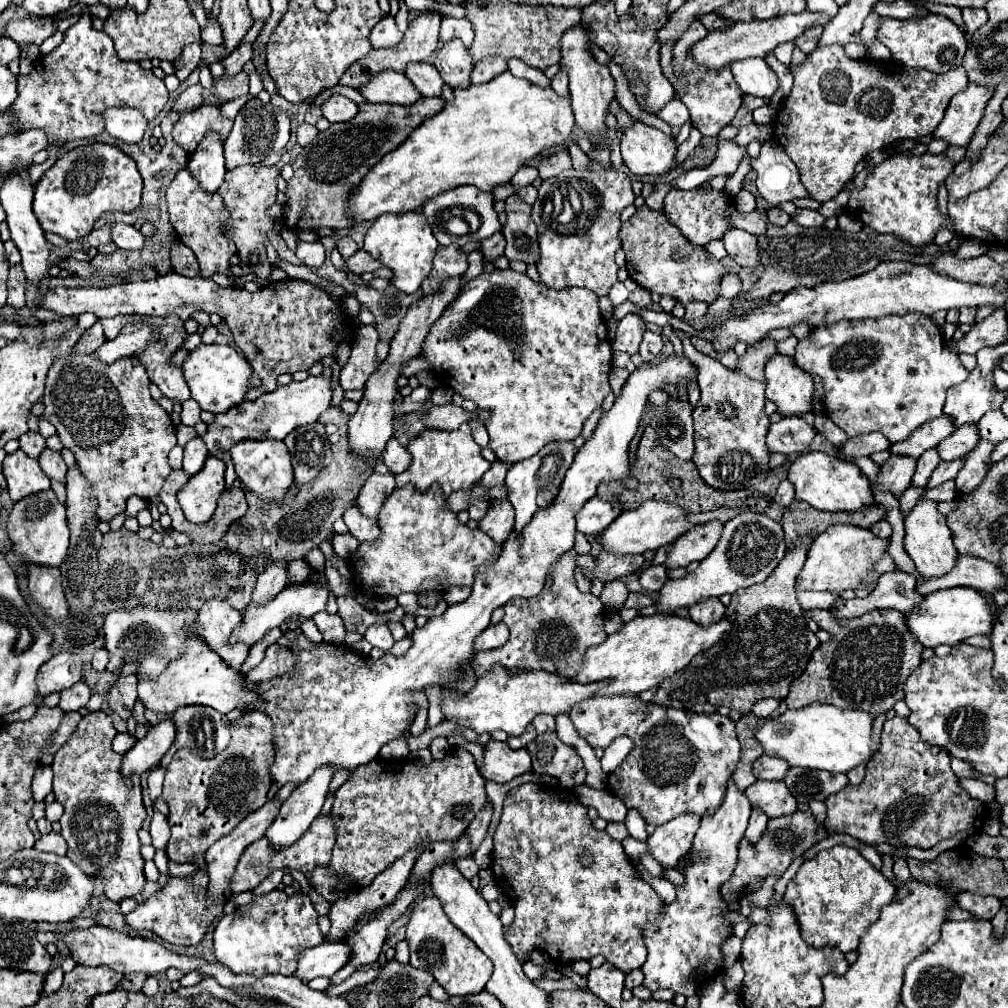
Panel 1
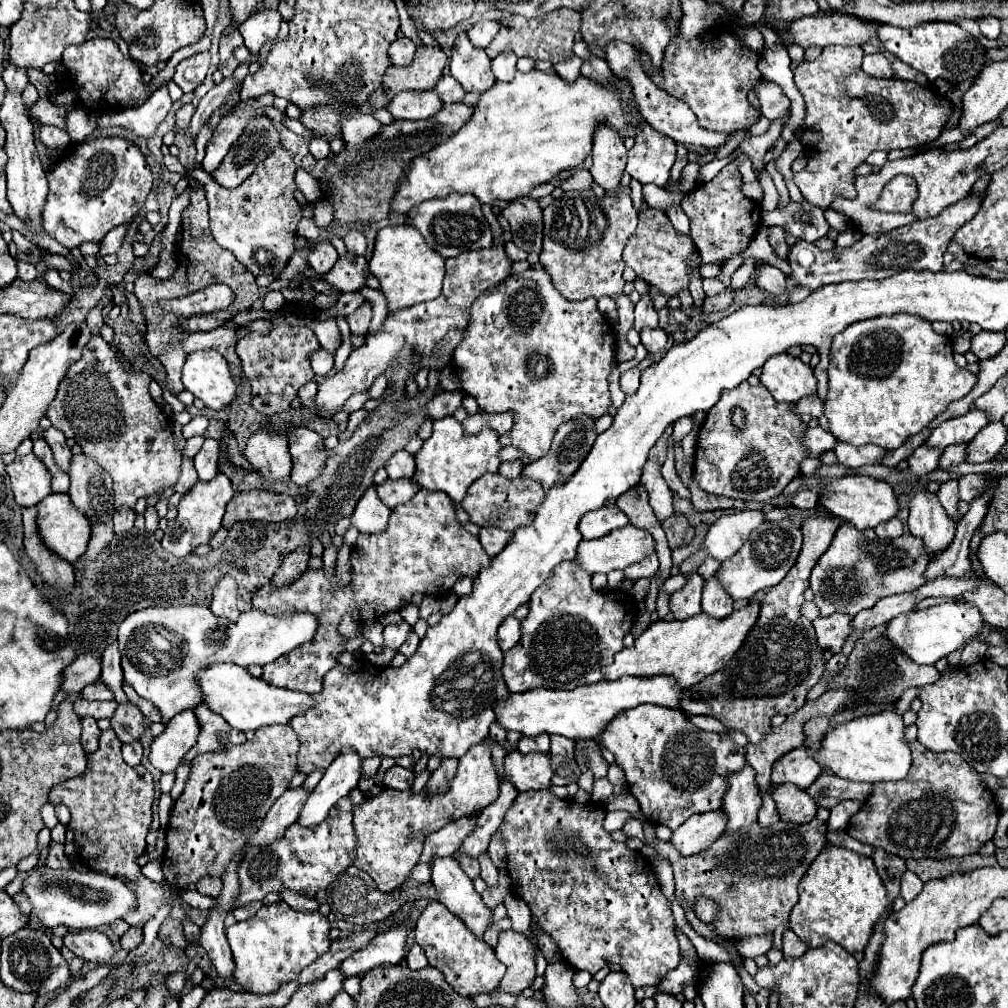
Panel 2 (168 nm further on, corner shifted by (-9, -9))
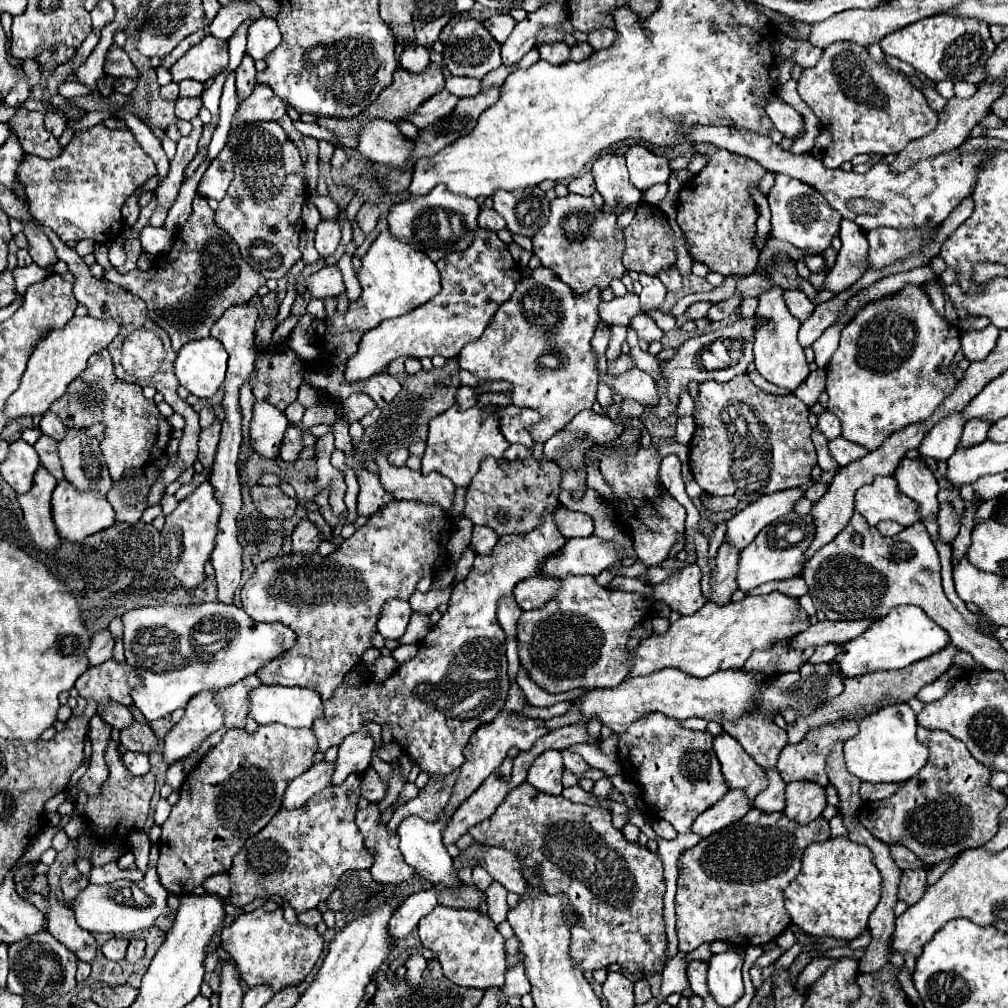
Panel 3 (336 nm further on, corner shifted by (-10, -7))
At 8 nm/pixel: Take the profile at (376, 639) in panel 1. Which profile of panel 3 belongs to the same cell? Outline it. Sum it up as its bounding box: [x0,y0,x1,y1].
[378,599,412,639]

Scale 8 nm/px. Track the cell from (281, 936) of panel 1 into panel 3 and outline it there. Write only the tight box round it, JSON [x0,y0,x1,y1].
[220,901,324,991]

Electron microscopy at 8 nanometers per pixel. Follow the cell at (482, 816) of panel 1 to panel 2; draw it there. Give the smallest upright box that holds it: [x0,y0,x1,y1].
[479,853,497,887]

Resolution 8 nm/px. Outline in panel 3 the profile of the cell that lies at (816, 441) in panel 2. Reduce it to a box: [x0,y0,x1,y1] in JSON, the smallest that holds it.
[818,411,840,439]

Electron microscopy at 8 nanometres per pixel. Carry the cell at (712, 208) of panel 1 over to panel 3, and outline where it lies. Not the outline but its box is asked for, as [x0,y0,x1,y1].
[678,143,766,275]

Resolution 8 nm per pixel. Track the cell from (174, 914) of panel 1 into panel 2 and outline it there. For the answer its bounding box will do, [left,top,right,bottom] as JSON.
[121,927,143,951]

